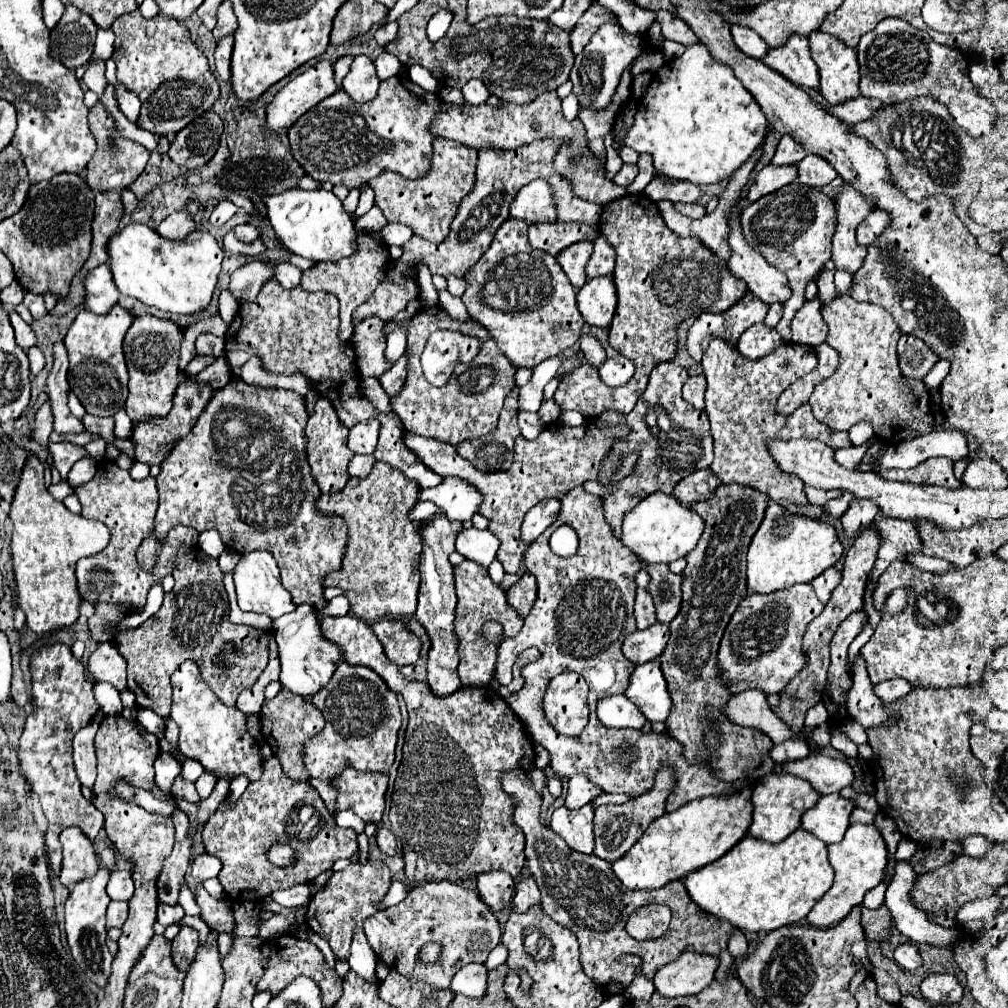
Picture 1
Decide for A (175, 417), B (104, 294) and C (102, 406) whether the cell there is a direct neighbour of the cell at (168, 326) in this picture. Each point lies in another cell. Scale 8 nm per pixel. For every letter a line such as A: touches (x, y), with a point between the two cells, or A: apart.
A: touches (166, 413)
B: apart
C: touches (125, 361)

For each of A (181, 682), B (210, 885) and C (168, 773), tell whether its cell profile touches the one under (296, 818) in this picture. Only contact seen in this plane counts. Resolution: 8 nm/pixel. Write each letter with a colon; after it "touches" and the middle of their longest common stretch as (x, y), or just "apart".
A: touches (261, 774)
B: touches (222, 885)
C: apart

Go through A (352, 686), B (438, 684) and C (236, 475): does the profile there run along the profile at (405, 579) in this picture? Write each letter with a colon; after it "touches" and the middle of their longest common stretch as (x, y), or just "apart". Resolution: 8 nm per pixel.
A: apart
B: touches (418, 569)
C: touches (346, 537)

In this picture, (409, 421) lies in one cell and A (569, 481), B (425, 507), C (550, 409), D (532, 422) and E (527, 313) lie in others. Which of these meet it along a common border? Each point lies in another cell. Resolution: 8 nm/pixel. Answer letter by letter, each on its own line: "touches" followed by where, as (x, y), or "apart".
A: touches (428, 437)
B: apart
C: apart
D: apart
E: touches (496, 342)

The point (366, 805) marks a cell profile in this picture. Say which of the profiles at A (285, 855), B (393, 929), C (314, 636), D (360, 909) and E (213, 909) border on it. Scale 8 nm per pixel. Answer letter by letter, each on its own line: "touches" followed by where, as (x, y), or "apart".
A: apart
B: apart
C: apart
D: apart
E: apart

